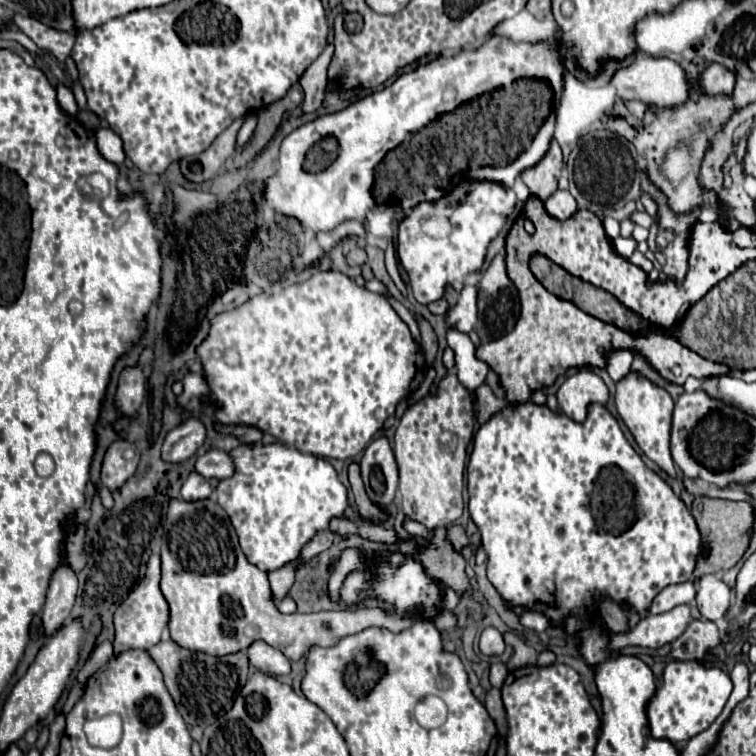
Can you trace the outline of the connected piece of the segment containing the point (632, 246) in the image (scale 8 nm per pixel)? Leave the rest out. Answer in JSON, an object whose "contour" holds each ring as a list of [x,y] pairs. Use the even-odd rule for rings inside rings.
{"contour":[[[614,238],[612,246],[614,246],[614,252],[622,258],[628,258],[636,250],[636,242],[632,238]]]}

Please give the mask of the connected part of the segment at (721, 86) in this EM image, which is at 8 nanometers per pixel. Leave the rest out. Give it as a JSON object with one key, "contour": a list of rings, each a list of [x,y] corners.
{"contour":[[[710,64],[706,66],[704,74],[700,76],[698,84],[702,86],[702,90],[706,94],[730,94],[732,88],[734,88],[734,72],[726,70],[724,66],[718,66],[718,64]]]}

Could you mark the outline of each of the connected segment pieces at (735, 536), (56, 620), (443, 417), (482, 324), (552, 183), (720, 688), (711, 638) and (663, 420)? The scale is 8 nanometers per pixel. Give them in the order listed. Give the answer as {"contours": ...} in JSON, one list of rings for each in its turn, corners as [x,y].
{"contours":[[[[696,496],[692,504],[692,516],[696,518],[696,524],[702,534],[704,548],[708,548],[708,556],[700,556],[696,576],[702,574],[718,574],[730,570],[746,552],[750,534],[752,534],[752,520],[754,520],[754,508],[750,502],[732,502],[722,498],[706,498]]],[[[62,562],[50,578],[48,596],[42,610],[42,624],[48,636],[54,634],[54,630],[58,630],[70,616],[76,598],[76,588],[78,588],[76,572],[68,562]]],[[[448,372],[440,384],[436,394],[428,394],[410,406],[400,418],[400,426],[394,434],[394,454],[400,470],[400,492],[402,492],[402,508],[406,518],[422,522],[426,528],[450,526],[454,520],[462,516],[462,488],[464,488],[464,468],[466,468],[466,446],[472,440],[474,432],[474,398],[472,394],[458,382],[454,372]]],[[[498,252],[486,272],[482,274],[482,282],[478,286],[478,322],[476,322],[476,332],[482,342],[492,342],[502,336],[506,336],[514,326],[520,316],[520,300],[518,300],[518,290],[512,284],[512,280],[506,274],[504,266],[504,254]]],[[[552,138],[548,152],[542,156],[540,162],[522,172],[522,180],[536,198],[546,200],[558,190],[560,172],[562,172],[562,152],[558,142]]],[[[670,662],[664,668],[662,686],[656,690],[648,704],[648,722],[654,738],[682,744],[694,734],[706,730],[722,712],[732,692],[732,680],[716,666],[704,666],[700,662]]],[[[692,620],[684,634],[672,642],[674,660],[702,660],[706,652],[720,644],[720,634],[714,622]]],[[[628,372],[622,380],[616,382],[616,408],[620,418],[632,432],[640,450],[650,460],[654,460],[664,472],[676,476],[674,462],[670,456],[670,424],[672,424],[672,410],[674,410],[674,400],[670,398],[670,394],[664,388],[650,382],[640,372]]]]}

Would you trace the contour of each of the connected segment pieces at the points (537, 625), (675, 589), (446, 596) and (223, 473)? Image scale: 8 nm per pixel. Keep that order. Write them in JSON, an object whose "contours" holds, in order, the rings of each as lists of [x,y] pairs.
{"contours":[[[[526,610],[520,614],[520,624],[528,630],[536,630],[536,632],[544,632],[548,628],[548,618],[544,614],[538,614],[538,612],[532,612],[532,610]]],[[[688,580],[688,582],[680,582],[680,584],[672,584],[672,586],[666,586],[652,602],[650,606],[650,612],[652,614],[660,614],[660,612],[668,612],[680,604],[690,604],[696,596],[696,588],[694,588],[694,582]]],[[[448,587],[442,591],[442,606],[444,606],[444,610],[454,610],[460,599],[461,596]]],[[[208,450],[202,456],[198,456],[196,472],[202,474],[204,478],[222,480],[222,478],[228,478],[230,474],[234,474],[234,464],[230,462],[230,454],[228,452]]]]}

